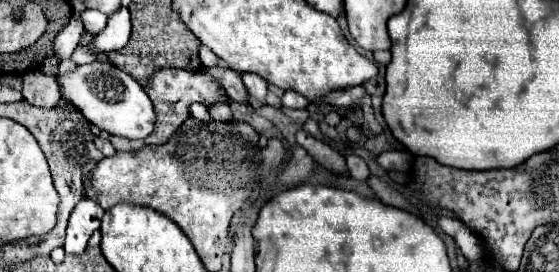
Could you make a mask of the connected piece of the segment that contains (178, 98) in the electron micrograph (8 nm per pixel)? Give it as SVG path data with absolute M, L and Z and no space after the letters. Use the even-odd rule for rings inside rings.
M160 69L154 73L154 77L148 83L146 93L150 95L154 109L156 109L156 125L154 131L146 139L130 140L123 137L111 136L110 142L116 151L137 151L146 145L164 145L174 133L176 129L188 119L190 115L190 105L194 101L202 103L202 105L214 105L214 103L222 103L222 101L230 101L226 97L226 91L222 89L222 85L218 85L218 81L214 81L214 77L208 77L206 71L178 71L178 69ZM160 133L160 135L158 135Z

